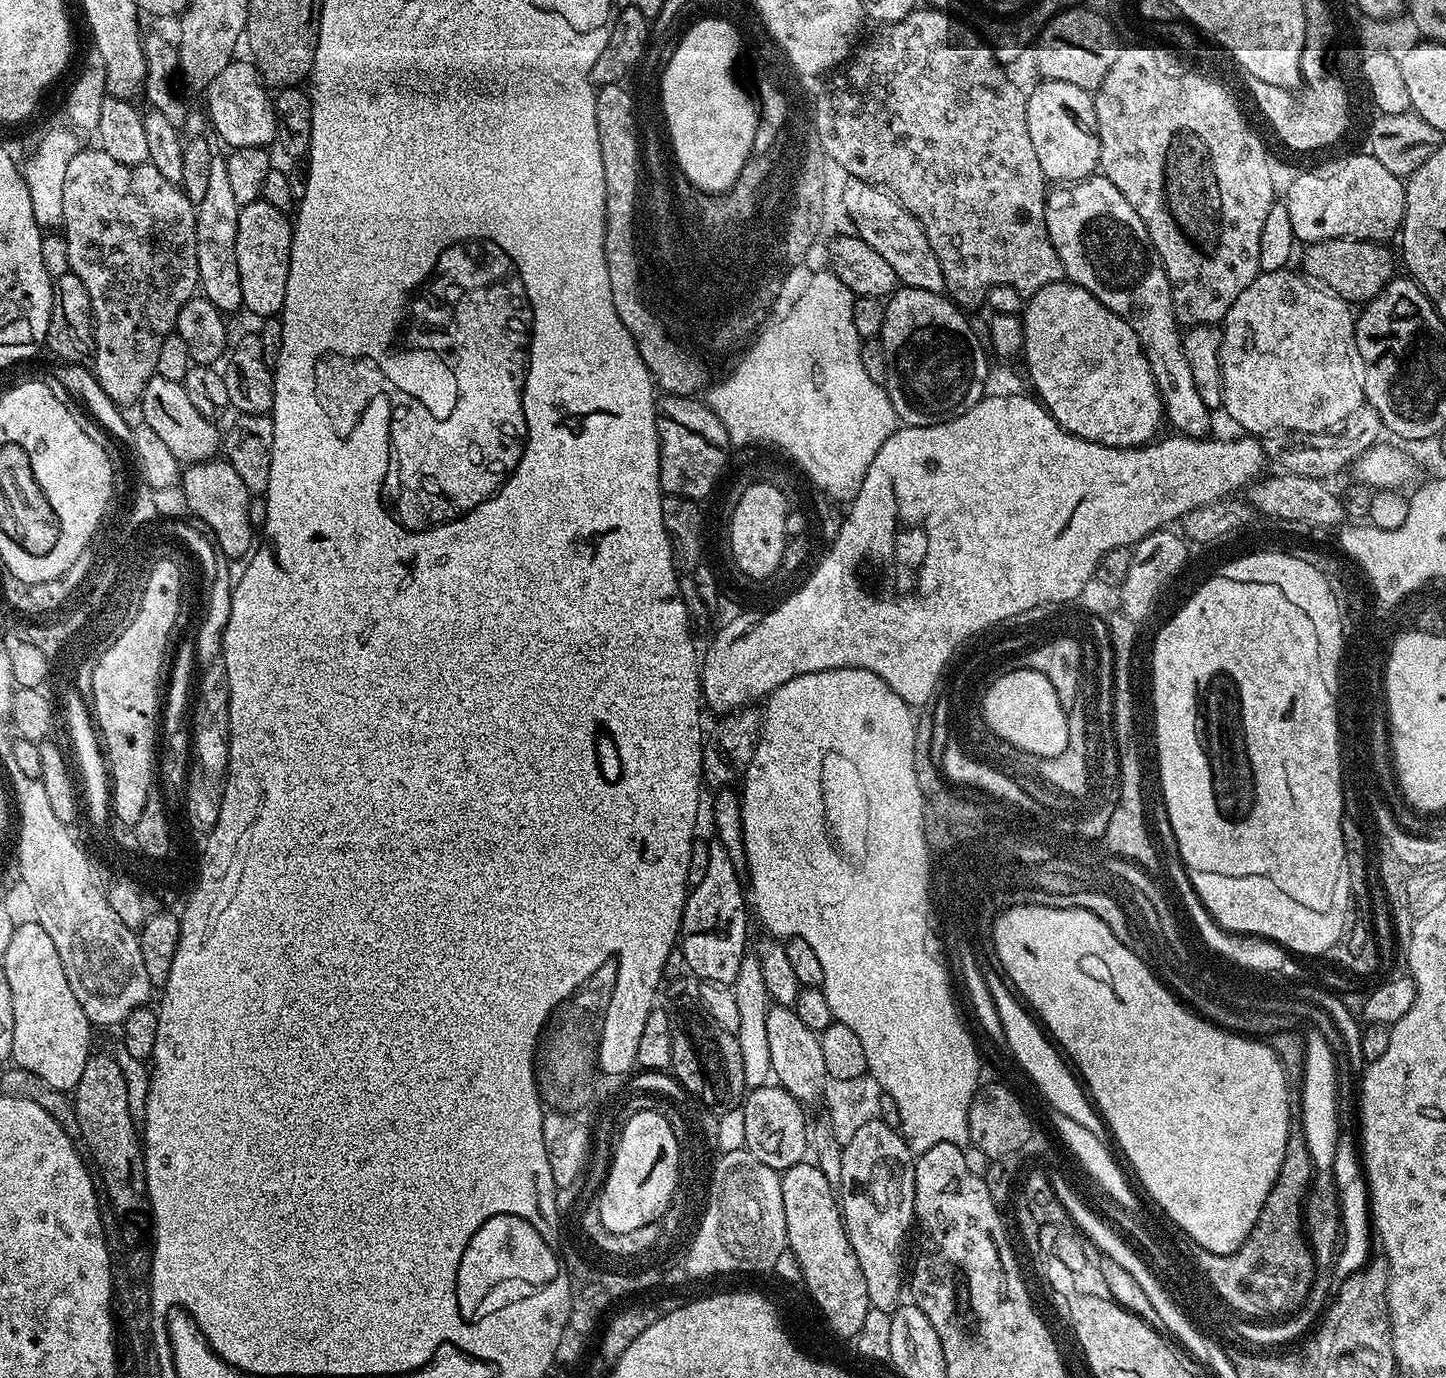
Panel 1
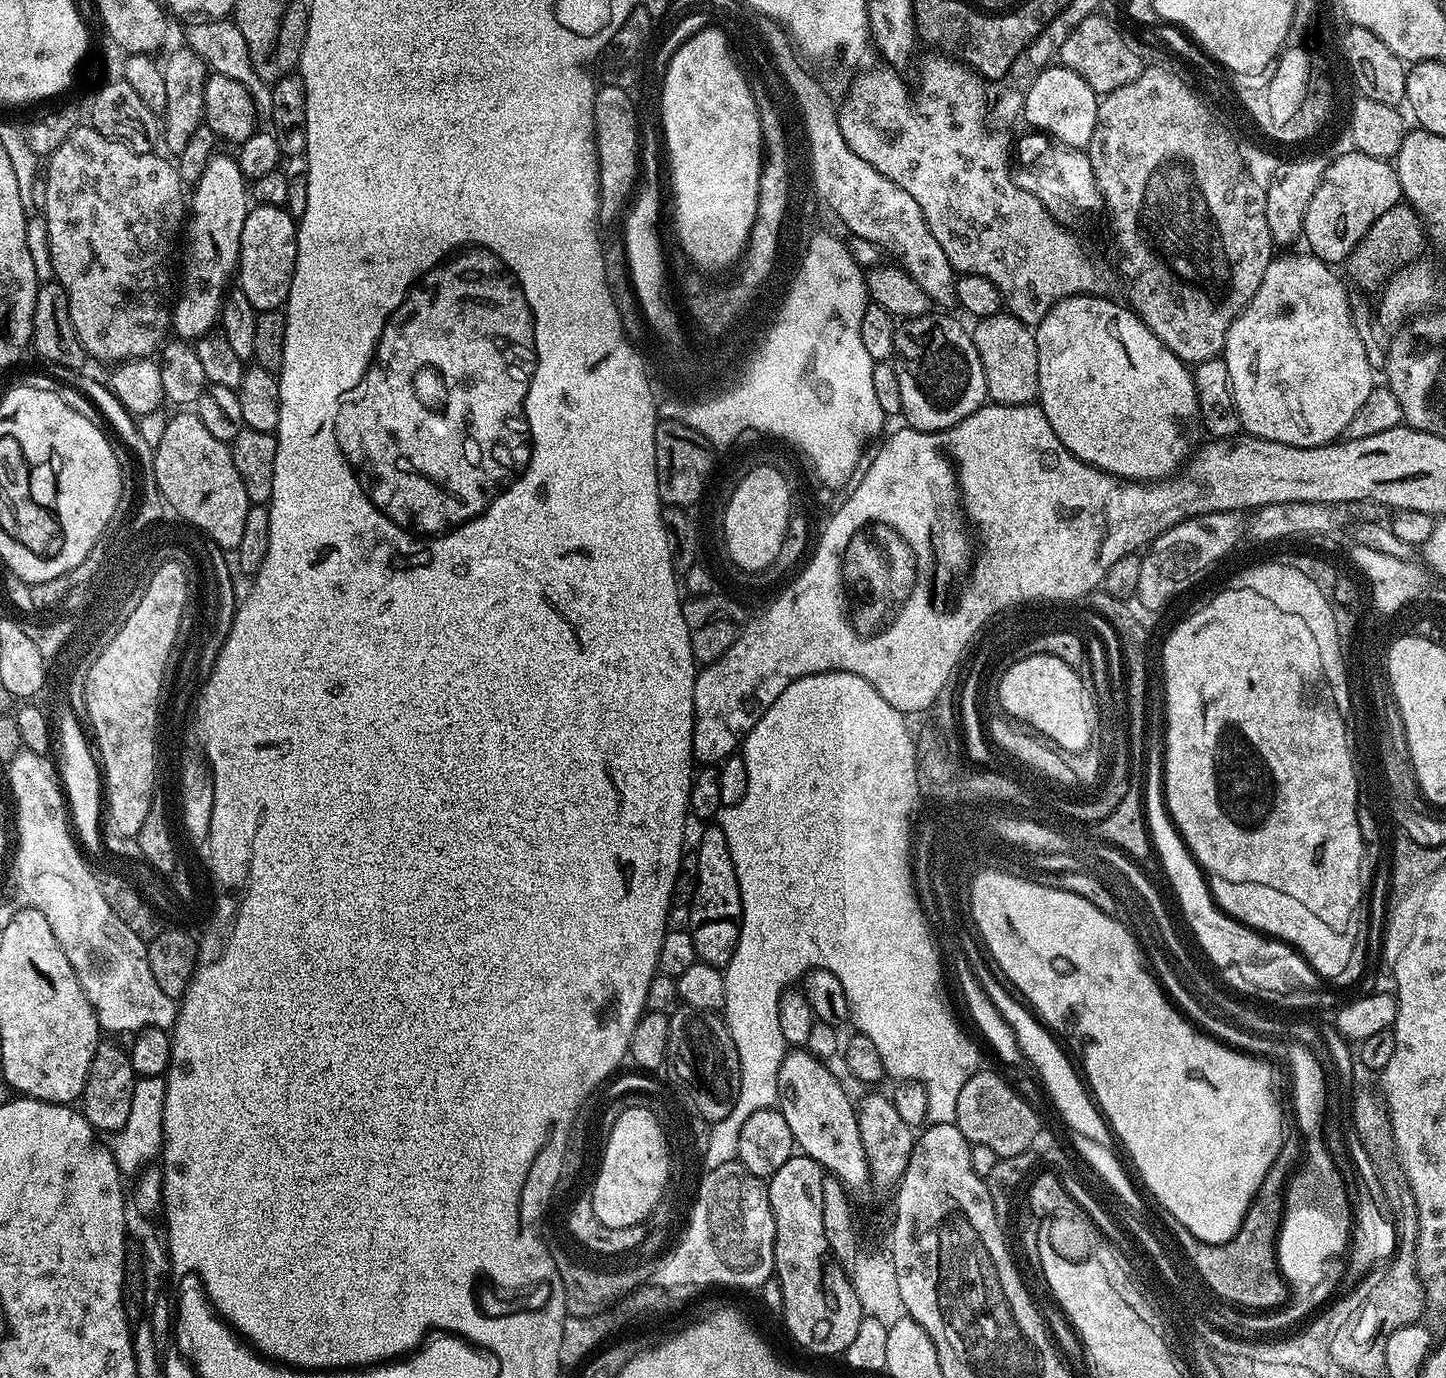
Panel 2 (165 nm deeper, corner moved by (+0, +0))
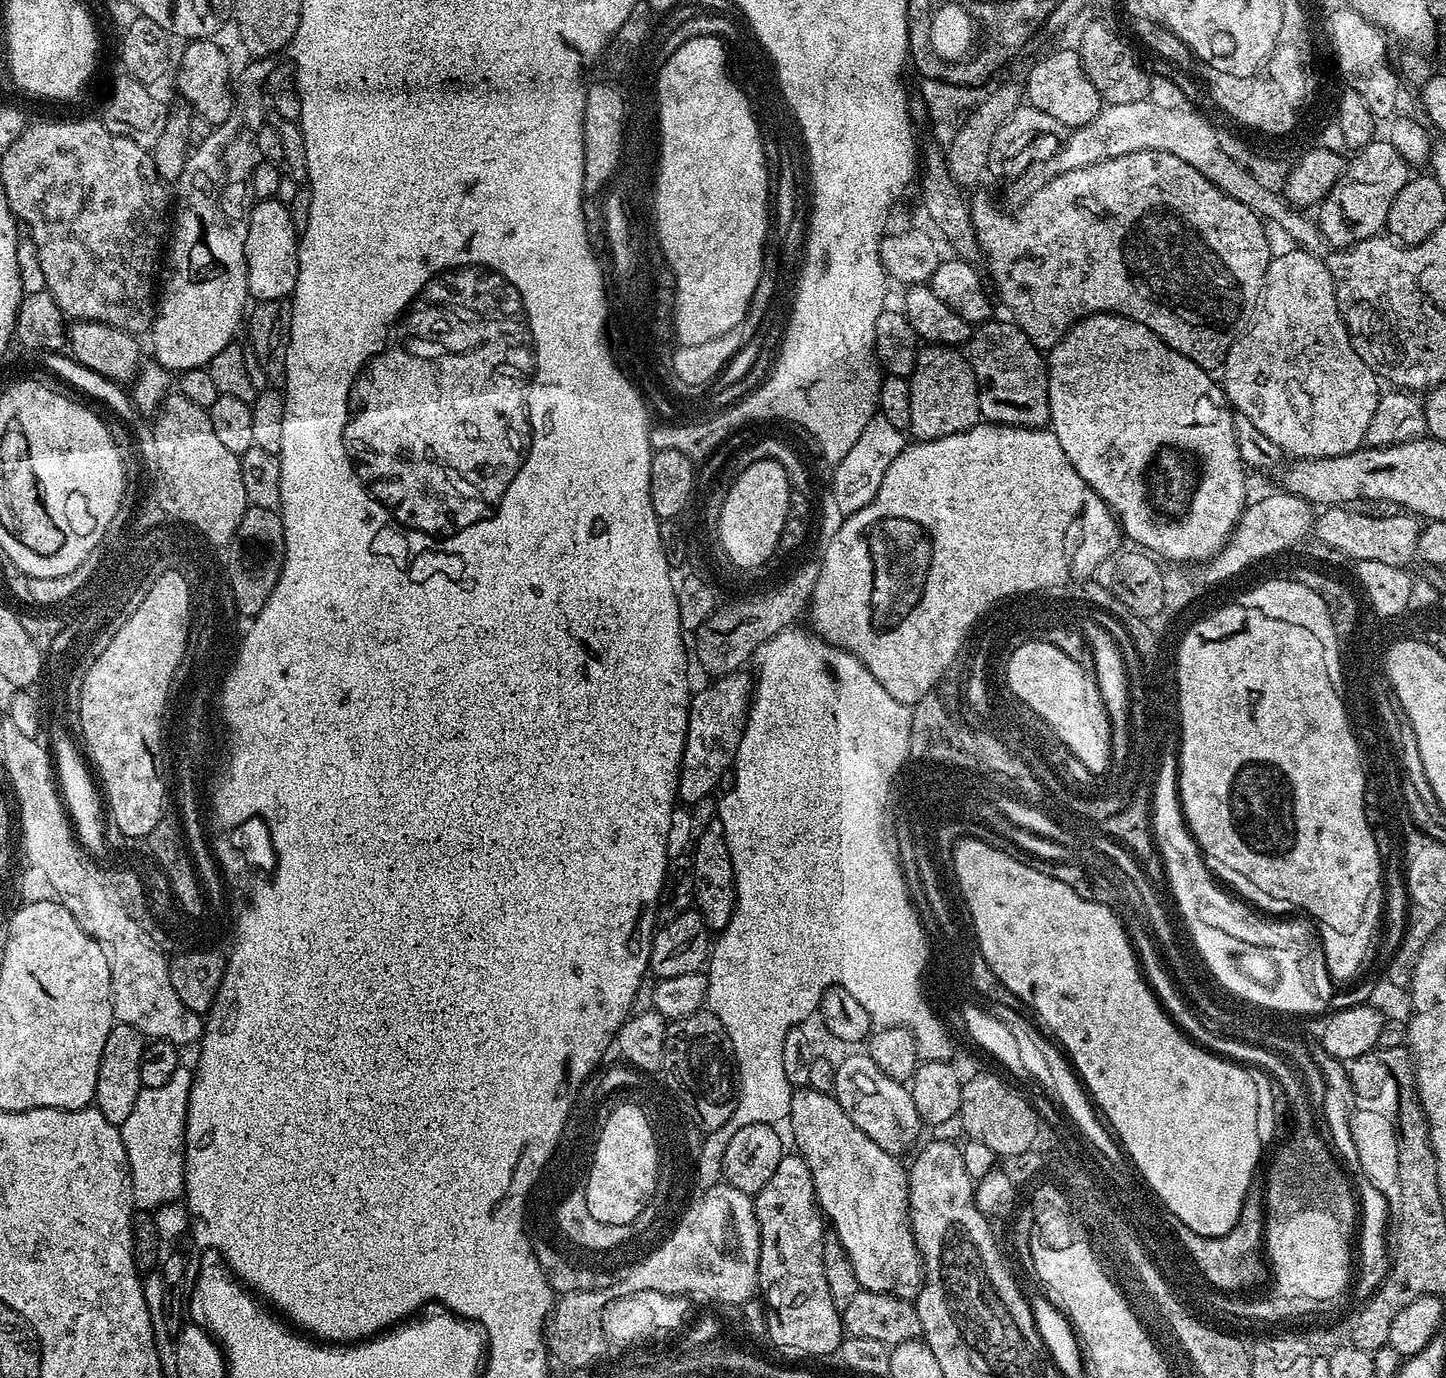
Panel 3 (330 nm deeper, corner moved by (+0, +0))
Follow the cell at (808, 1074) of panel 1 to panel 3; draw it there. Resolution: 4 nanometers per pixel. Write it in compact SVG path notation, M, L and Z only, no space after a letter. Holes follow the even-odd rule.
M800 1086L793 1091L787 1123L792 1124L796 1139L795 1151L810 1166L814 1178L816 1201L824 1213L831 1231L842 1242L861 1289L866 1292L885 1292L903 1300L912 1300L920 1293L924 1282L924 1264L908 1223L908 1174L905 1165L891 1156L874 1138L866 1138L842 1110L835 1095L819 1092L816 1088Z

